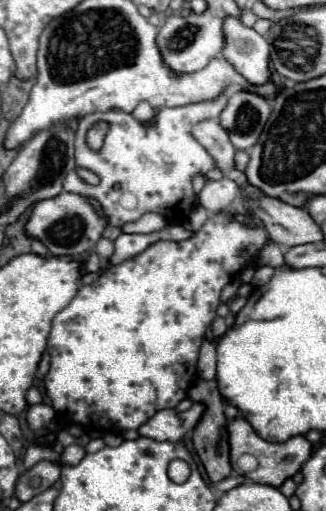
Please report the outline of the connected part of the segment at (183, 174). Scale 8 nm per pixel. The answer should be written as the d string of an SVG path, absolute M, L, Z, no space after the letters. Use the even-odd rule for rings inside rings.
M221 93L213 101L201 101L183 107L163 107L153 119L153 125L139 123L131 113L93 113L93 117L85 117L85 121L79 121L77 129L75 159L77 167L99 169L101 181L93 187L75 171L71 171L63 183L65 191L79 191L81 195L95 197L101 203L109 225L115 227L137 221L147 211L163 213L163 217L171 223L185 223L197 203L191 179L199 173L215 169L213 157L209 157L209 153L191 137L191 127L197 121L219 117L221 109L225 109L225 101L227 95ZM97 121L107 121L109 131L103 139L103 147L93 151L87 147L87 131Z

